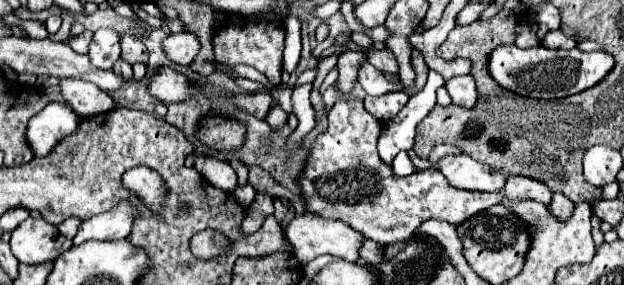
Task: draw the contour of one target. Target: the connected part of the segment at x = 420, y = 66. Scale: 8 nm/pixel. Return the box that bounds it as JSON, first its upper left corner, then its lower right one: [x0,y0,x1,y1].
[404,49,429,97]

